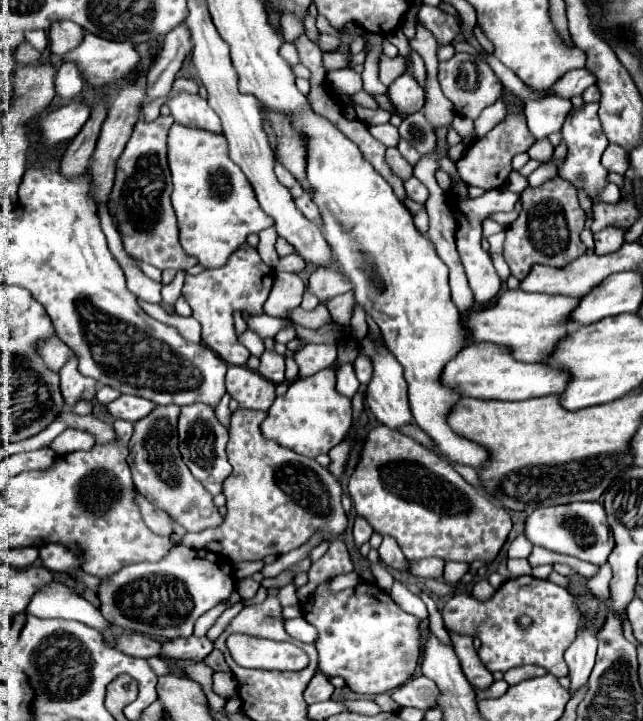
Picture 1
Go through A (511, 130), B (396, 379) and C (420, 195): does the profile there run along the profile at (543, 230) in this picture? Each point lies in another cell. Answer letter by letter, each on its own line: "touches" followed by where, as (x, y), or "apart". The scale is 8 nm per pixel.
A: apart
B: apart
C: apart

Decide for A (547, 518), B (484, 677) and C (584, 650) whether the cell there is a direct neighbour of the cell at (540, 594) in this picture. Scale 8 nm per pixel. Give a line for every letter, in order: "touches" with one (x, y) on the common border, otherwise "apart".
A: apart
B: touches (483, 663)
C: touches (565, 652)

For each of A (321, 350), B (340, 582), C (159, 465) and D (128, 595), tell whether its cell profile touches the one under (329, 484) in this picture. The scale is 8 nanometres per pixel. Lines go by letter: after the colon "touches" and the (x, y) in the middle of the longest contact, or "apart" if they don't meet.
A: apart
B: apart
C: touches (207, 528)
D: touches (191, 546)

